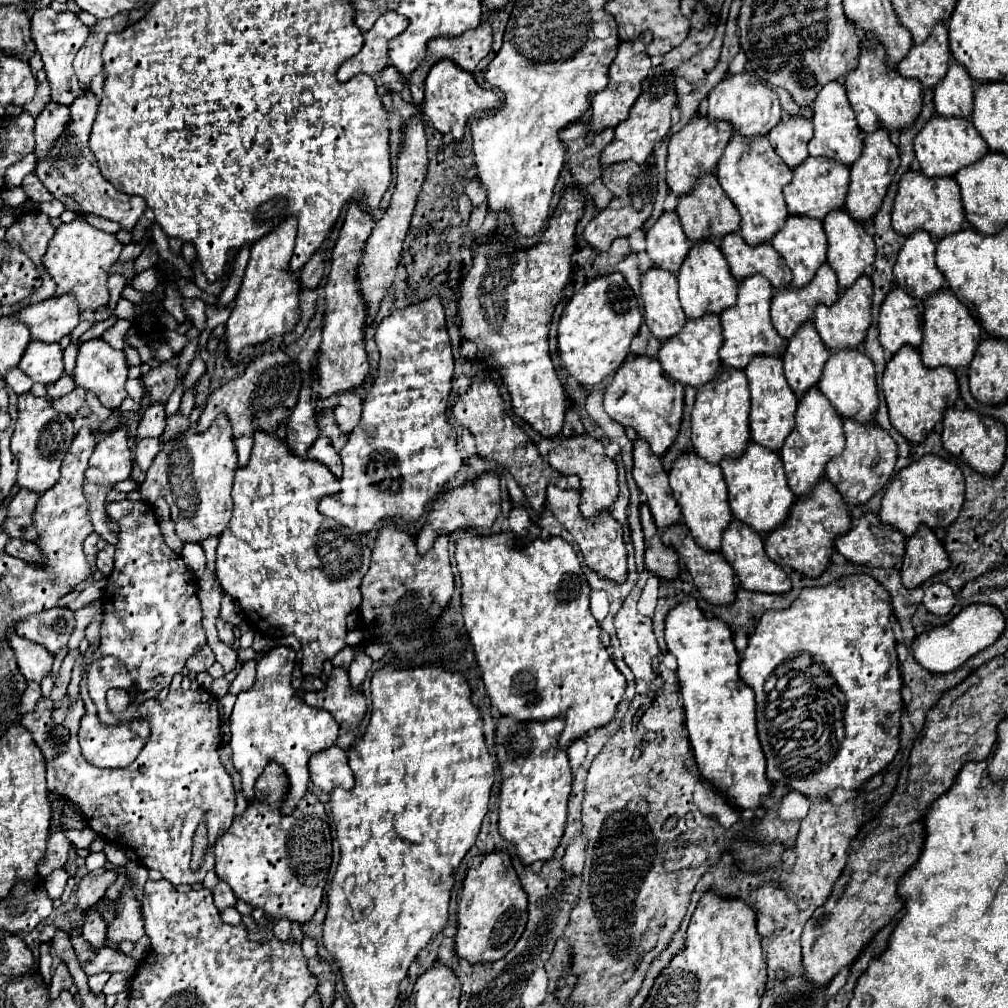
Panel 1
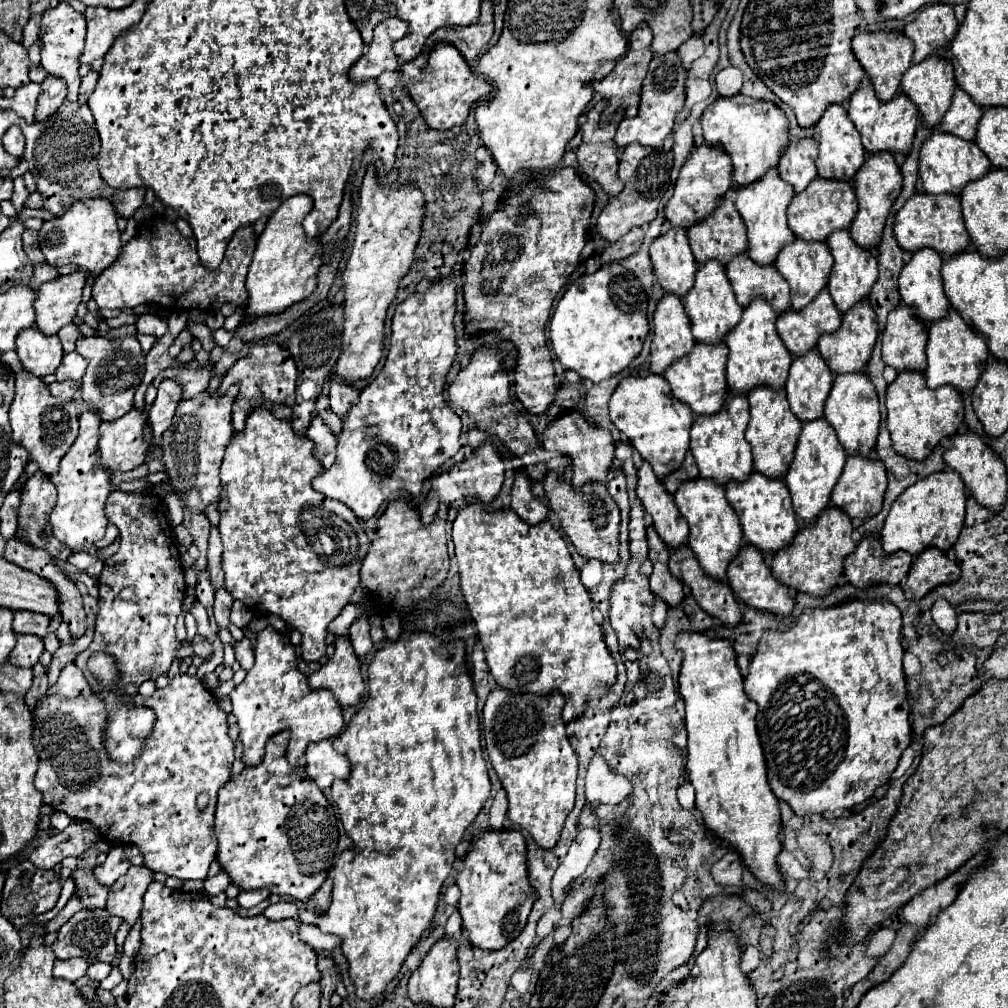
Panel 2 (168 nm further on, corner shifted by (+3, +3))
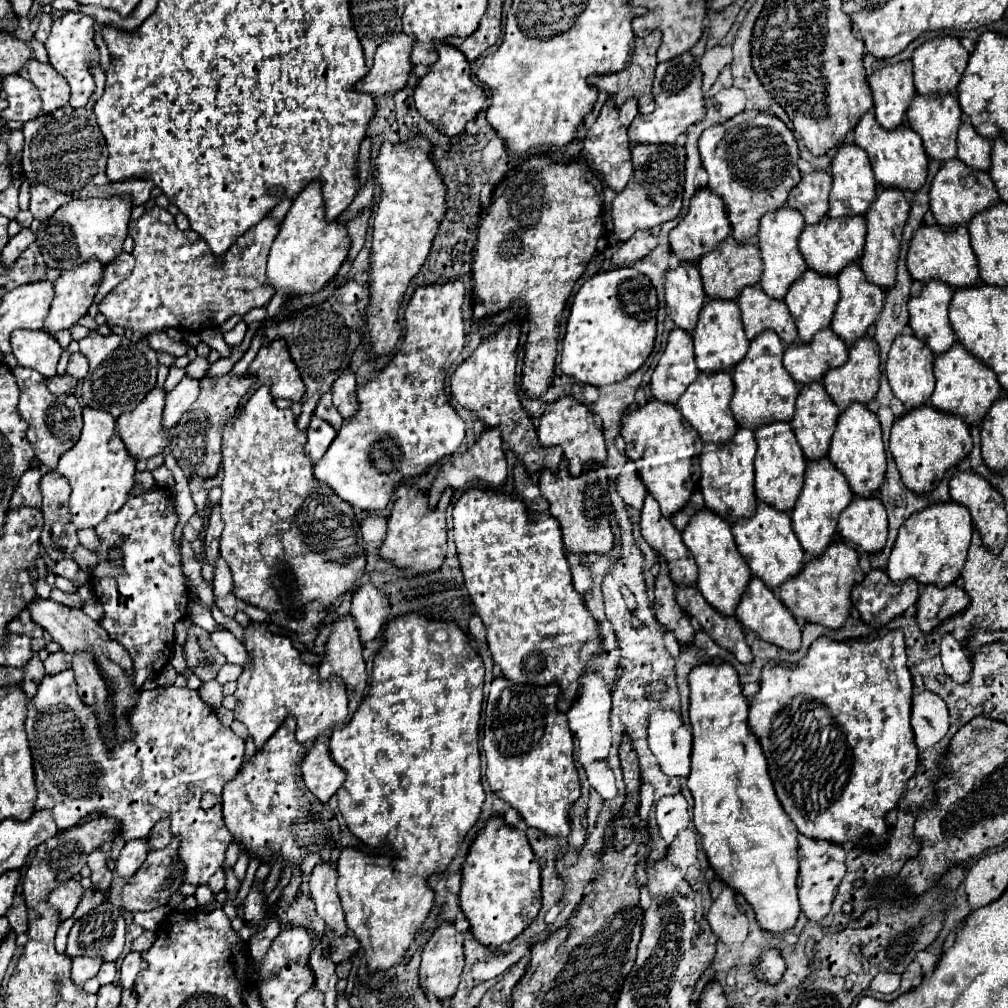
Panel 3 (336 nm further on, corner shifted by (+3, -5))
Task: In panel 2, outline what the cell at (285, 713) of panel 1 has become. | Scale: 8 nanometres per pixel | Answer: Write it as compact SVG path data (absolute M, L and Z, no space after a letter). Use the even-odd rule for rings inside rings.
M264 628L256 634L256 662L248 670L242 684L230 692L234 716L240 726L240 738L244 742L244 764L256 766L262 760L264 744L270 736L282 730L292 732L292 742L288 746L288 762L296 764L310 742L320 742L340 734L344 726L342 706L334 694L326 688L312 690L308 678L298 670L296 652L288 634L282 634L274 628Z

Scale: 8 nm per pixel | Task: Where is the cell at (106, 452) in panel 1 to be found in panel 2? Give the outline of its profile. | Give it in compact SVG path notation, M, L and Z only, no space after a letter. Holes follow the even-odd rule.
M132 406L132 410L120 420L102 422L100 426L100 460L108 472L126 472L140 466L150 452L150 444L144 440L144 428L148 426L148 414Z

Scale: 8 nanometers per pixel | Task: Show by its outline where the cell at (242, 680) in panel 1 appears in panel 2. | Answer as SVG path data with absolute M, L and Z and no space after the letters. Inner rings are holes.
M242 638L238 640L234 646L234 654L236 654L236 662L244 668L244 670L250 670L252 664L254 664L254 650L250 646L250 640L248 638Z

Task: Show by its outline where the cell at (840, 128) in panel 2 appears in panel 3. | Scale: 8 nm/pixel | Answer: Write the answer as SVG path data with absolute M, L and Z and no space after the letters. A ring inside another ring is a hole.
M840 144L836 148L836 154L830 164L832 174L832 192L830 192L830 216L854 216L854 214L866 214L870 202L876 196L876 180L874 172L870 168L868 154L858 144Z

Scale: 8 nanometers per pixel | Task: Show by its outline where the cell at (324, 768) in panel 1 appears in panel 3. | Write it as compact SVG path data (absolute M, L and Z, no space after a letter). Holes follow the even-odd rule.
M316 740L302 762L302 778L306 782L306 788L320 802L326 802L342 786L346 772L338 764L334 764L328 746Z

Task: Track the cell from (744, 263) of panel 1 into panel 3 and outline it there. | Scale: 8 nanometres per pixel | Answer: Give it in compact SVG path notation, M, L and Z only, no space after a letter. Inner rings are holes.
M752 284L752 286L744 288L744 290L740 290L740 298L736 298L736 302L738 302L740 312L742 312L742 322L744 322L744 330L746 330L748 340L758 336L762 330L774 330L784 344L796 342L796 338L798 338L796 324L794 324L794 318L788 312L788 308L786 308L786 304L782 300L776 300L776 298L768 296L758 284Z

